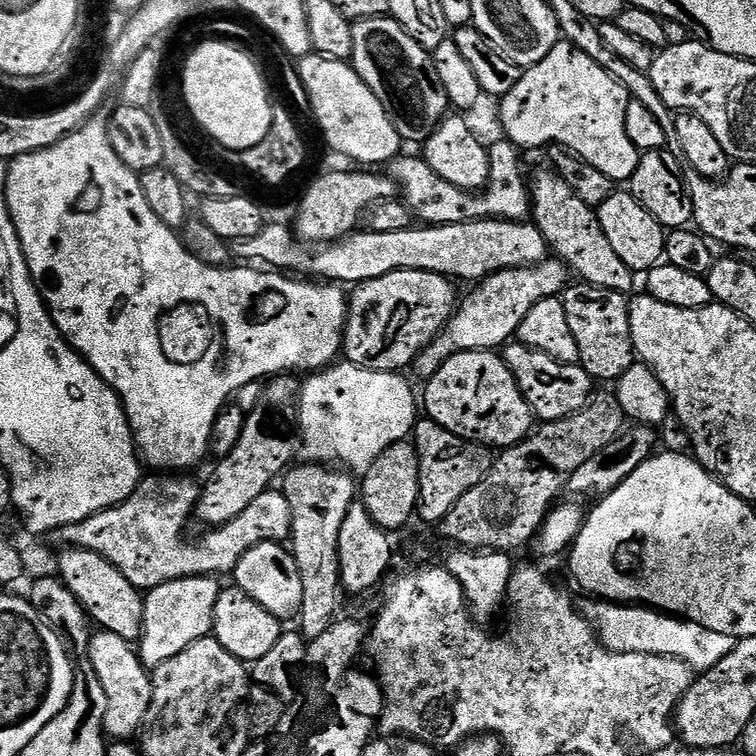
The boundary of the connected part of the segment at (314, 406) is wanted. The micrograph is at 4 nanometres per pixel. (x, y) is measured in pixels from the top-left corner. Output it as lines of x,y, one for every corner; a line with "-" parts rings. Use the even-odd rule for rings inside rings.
345,360
311,373
301,387
298,409
298,432
303,457
311,463
335,464
362,476
373,465
378,454
407,439
415,429
420,416
418,396
404,378
399,373
366,370

